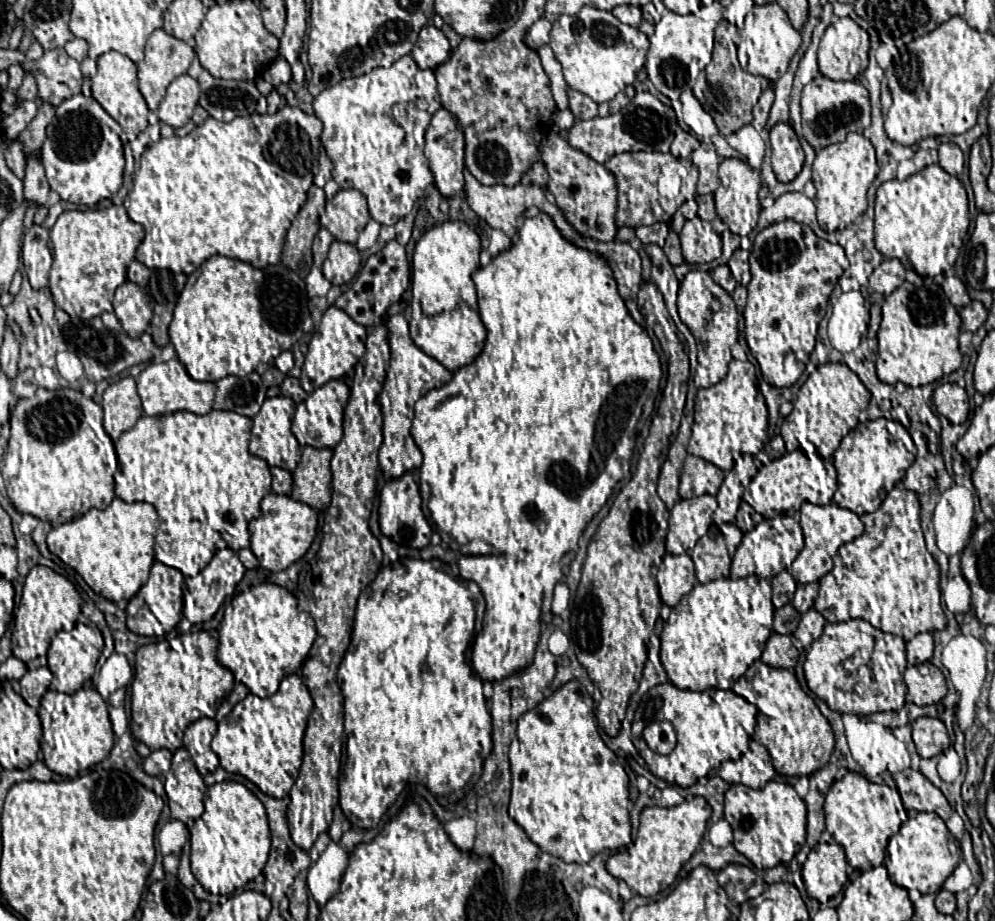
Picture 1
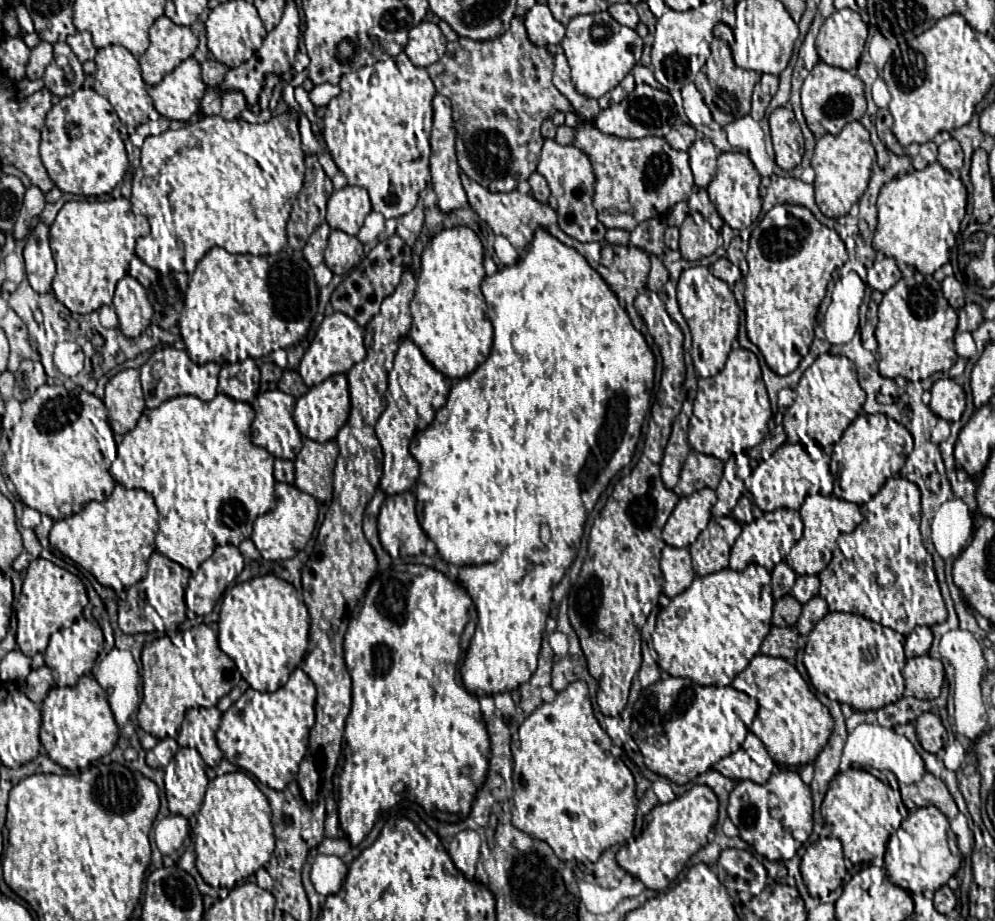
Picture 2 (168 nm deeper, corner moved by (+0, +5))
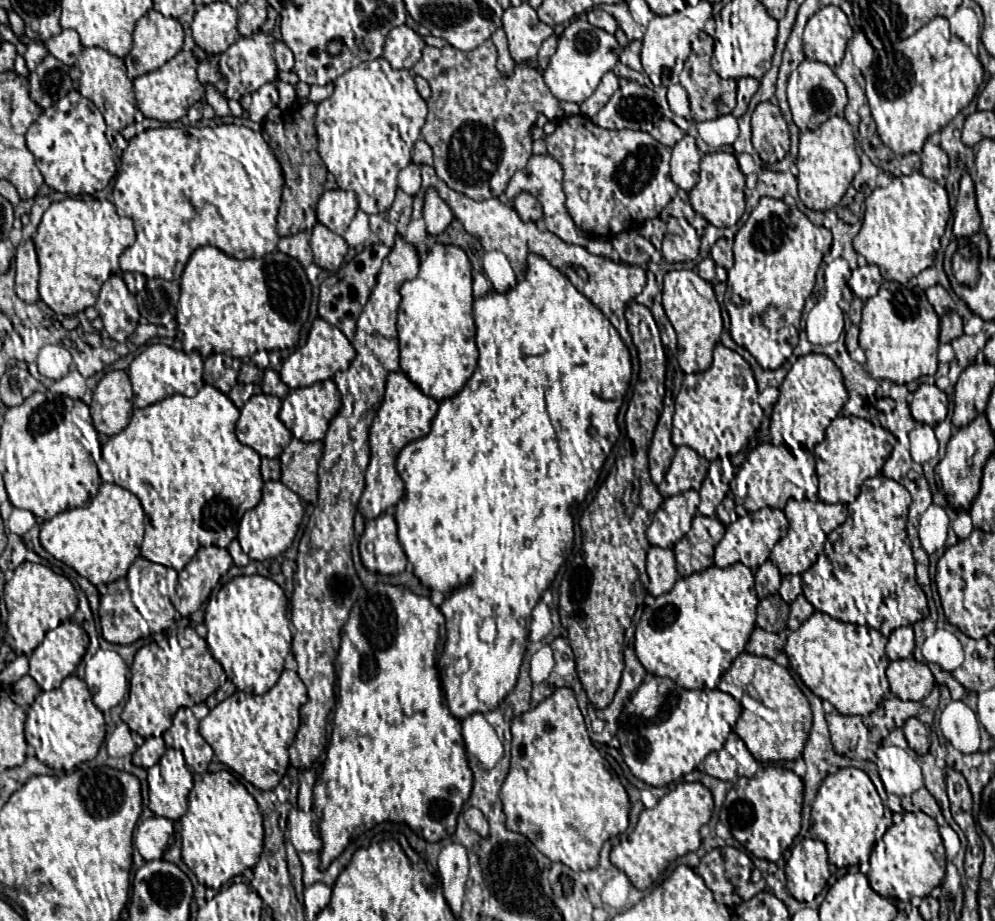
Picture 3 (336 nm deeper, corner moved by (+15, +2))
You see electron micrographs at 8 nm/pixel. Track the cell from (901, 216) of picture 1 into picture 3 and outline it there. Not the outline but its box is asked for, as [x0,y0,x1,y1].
[854,173,950,283]

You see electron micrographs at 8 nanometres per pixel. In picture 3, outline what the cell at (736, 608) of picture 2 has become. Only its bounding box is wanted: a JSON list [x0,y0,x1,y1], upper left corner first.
[636,563,758,689]

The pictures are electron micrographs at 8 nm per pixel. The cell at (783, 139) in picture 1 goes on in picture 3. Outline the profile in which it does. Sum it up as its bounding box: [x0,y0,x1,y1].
[752,103,790,163]

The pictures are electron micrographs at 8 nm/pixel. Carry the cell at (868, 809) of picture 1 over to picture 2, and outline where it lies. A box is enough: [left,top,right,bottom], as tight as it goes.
[821,768,904,864]

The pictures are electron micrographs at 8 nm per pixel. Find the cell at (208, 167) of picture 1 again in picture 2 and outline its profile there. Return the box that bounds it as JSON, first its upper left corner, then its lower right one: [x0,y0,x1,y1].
[130,112,309,287]

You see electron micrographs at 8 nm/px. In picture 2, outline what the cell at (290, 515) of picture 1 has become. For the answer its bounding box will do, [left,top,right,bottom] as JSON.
[251,484,317,562]

